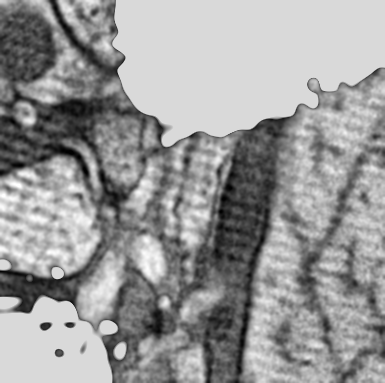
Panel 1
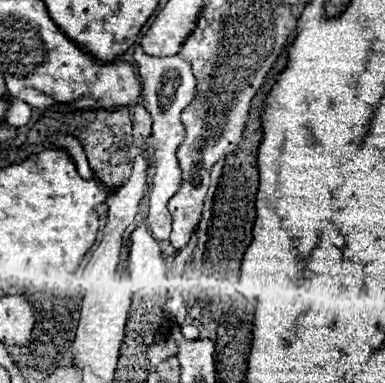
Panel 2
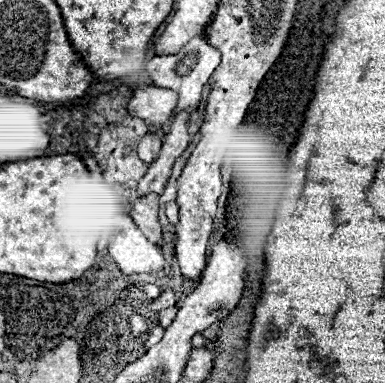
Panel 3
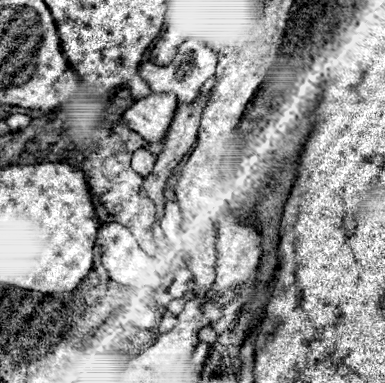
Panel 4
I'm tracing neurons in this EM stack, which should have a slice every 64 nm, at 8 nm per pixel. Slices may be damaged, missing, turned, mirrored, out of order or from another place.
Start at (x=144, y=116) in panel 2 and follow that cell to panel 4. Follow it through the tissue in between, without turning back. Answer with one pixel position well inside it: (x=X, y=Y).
(x=143, y=159)

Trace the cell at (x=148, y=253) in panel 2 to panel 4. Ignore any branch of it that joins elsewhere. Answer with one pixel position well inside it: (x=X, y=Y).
(x=124, y=261)

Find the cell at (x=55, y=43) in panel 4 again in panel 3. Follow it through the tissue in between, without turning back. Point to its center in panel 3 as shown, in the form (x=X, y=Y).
(x=22, y=36)

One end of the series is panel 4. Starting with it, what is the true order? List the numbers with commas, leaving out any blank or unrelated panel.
4, 3, 1, 2

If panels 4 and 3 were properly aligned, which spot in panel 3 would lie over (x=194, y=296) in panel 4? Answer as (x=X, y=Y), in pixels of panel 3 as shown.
(x=188, y=304)

